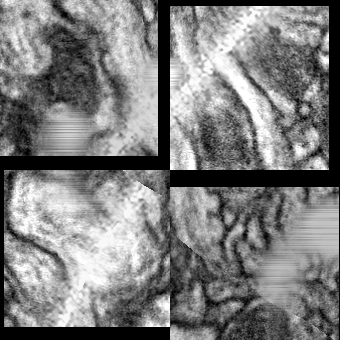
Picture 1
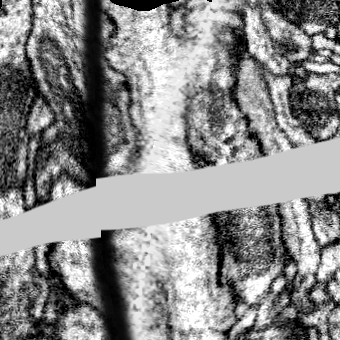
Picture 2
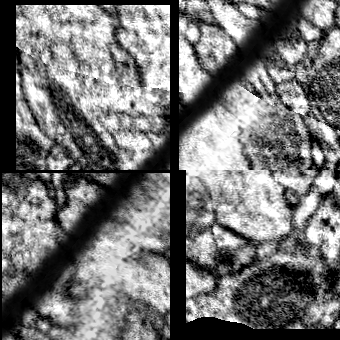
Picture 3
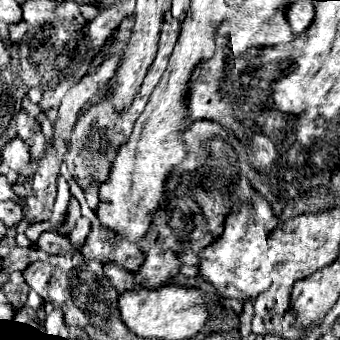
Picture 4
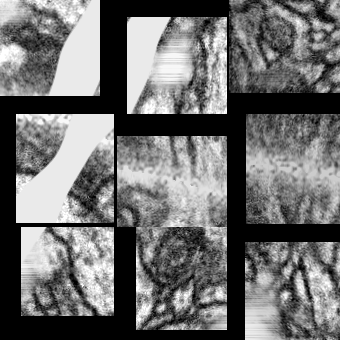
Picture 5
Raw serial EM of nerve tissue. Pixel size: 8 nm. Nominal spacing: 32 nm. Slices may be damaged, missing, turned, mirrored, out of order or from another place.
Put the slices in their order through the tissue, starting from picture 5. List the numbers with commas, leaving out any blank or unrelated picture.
5, 4, 1, 2, 3

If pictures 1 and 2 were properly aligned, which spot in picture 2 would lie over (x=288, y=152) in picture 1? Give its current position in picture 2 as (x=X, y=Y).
(x=311, y=241)

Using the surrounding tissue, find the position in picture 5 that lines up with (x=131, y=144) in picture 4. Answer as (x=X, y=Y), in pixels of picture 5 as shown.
(x=208, y=214)

